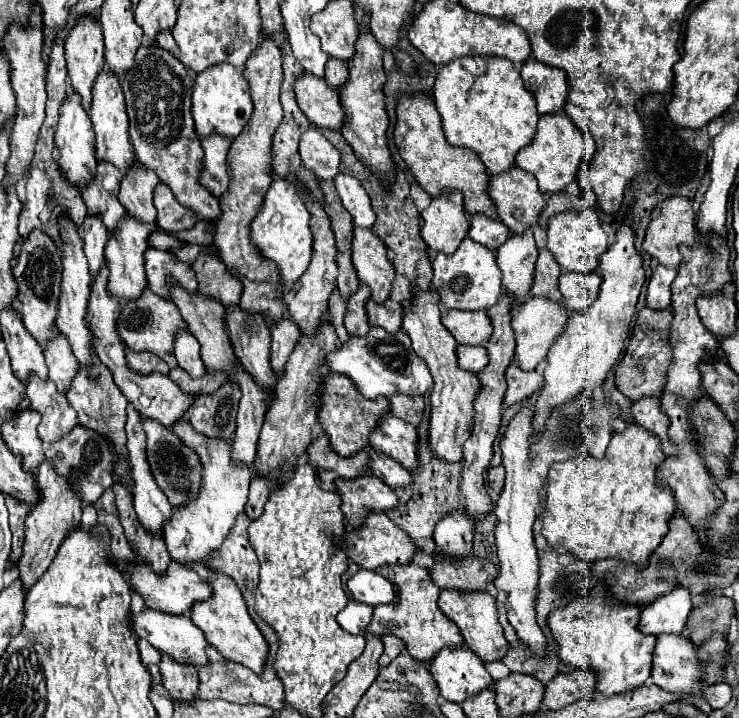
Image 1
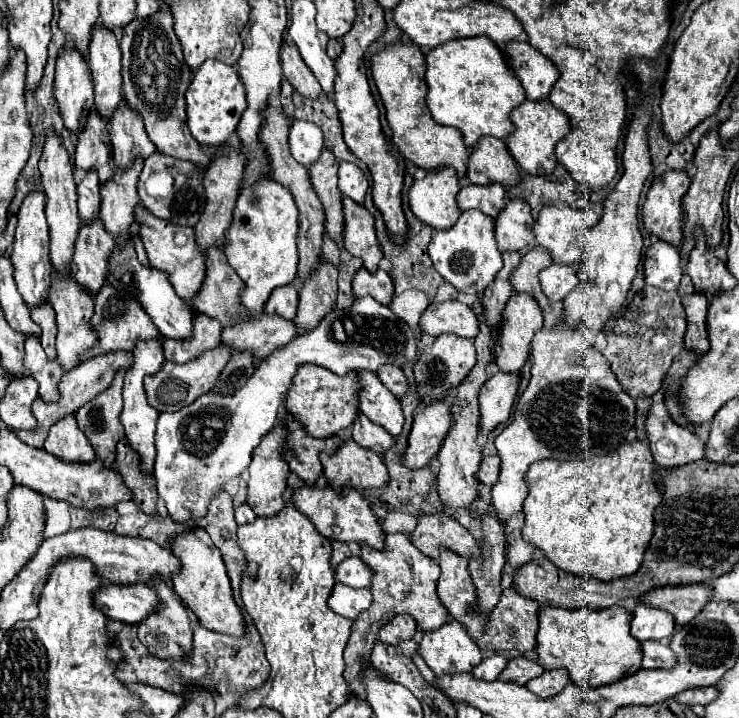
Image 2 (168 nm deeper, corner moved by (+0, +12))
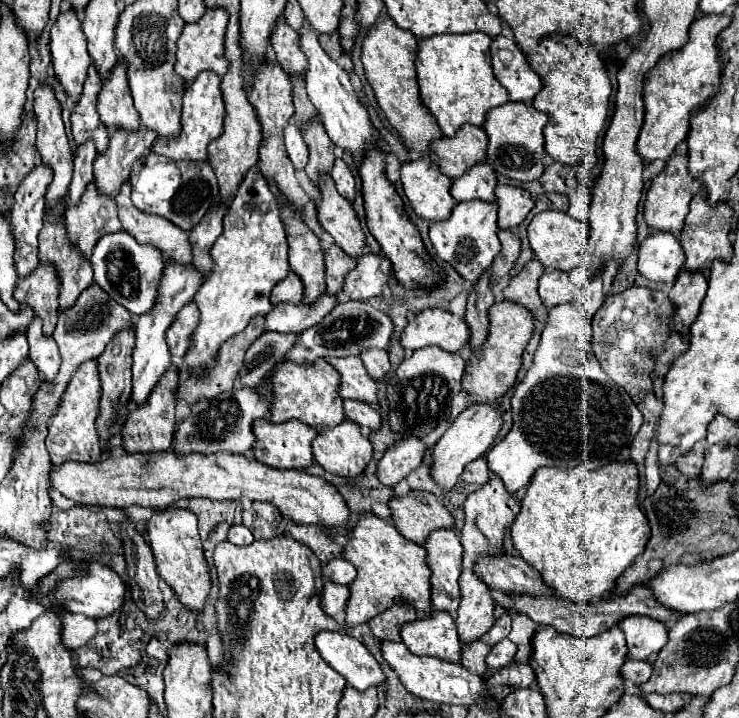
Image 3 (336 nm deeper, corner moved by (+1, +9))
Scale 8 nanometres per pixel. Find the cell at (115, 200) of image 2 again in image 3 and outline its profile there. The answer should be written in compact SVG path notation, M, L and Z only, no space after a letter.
M140 127L136 135L124 135L124 131L114 131L110 137L108 151L96 157L94 179L102 195L116 197L120 187L130 179L130 169L136 159L150 153L156 137L152 131Z

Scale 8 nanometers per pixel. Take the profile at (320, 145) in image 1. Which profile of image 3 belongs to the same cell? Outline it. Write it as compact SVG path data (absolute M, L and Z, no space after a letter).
M290 123L284 129L284 143L286 143L288 157L294 163L294 169L304 169L306 163L308 163L308 145L306 145L306 141L304 141L302 131L300 131L298 125Z

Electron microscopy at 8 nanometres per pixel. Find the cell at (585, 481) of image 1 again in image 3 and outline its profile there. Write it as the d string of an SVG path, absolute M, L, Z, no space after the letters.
M612 461L612 463L606 463L604 467L596 469L596 471L588 471L586 467L578 465L574 469L558 469L558 467L542 467L538 469L532 479L530 479L530 485L526 489L526 495L522 499L522 507L520 507L520 513L516 517L516 521L512 523L512 545L516 547L516 551L522 555L524 561L528 561L536 571L542 573L544 577L544 583L548 587L552 587L556 591L556 595L564 597L564 599L570 599L570 601L592 601L592 599L600 599L604 595L608 595L608 591L614 589L616 585L616 579L636 561L636 557L640 557L646 549L646 543L650 539L650 523L644 515L644 511L640 509L638 505L638 489L640 489L640 477L638 477L638 469L634 465L634 461Z

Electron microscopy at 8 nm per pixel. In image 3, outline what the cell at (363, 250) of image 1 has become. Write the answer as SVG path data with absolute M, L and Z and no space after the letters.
M322 177L320 183L320 205L318 205L318 219L320 225L334 237L336 245L352 255L354 259L362 255L366 247L366 235L360 227L360 219L350 205L348 199L344 199L332 181L332 177Z

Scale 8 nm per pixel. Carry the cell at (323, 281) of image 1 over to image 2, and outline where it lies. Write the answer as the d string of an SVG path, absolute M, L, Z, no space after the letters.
M267 104L263 108L263 124L259 130L259 142L265 146L265 154L269 160L269 176L283 184L285 188L289 188L289 192L293 194L293 200L299 208L299 232L297 232L297 248L299 248L299 278L305 278L319 262L321 258L321 238L325 232L325 214L323 214L323 206L319 196L313 192L311 180L309 180L309 172L305 166L297 164L289 152L289 144L287 144L287 134L289 134L289 118L285 116L281 106L273 106Z

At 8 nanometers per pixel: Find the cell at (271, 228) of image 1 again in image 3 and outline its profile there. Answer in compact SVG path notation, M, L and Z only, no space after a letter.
M258 167L246 173L230 201L224 215L224 231L216 239L210 255L214 259L214 271L194 295L194 303L200 309L200 325L194 331L190 351L184 355L184 363L194 371L212 365L220 343L244 331L250 319L272 311L270 291L290 273L288 235L280 217L278 195Z

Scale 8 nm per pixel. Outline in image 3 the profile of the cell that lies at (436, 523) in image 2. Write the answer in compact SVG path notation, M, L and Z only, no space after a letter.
M410 491L406 497L392 499L390 509L396 529L418 545L426 543L430 531L454 527L452 513L432 493Z

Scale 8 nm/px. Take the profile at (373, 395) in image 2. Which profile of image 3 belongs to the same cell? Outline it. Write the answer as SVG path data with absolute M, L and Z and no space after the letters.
M344 357L344 359L328 359L342 375L340 379L340 397L354 399L368 405L378 405L378 387L376 381L364 369L360 357Z

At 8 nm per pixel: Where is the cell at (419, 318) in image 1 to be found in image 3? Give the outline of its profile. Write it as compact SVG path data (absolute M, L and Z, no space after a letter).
M406 435L404 439L396 441L392 447L386 449L384 457L378 463L378 479L384 485L394 487L400 479L404 479L408 473L422 465L424 453L428 449L430 447L422 439Z

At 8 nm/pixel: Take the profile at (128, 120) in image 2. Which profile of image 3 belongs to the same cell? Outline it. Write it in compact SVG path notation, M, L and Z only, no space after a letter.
M118 63L112 69L108 83L102 83L102 91L98 95L98 115L110 131L124 129L128 133L134 133L140 129L140 119L130 97L124 63Z

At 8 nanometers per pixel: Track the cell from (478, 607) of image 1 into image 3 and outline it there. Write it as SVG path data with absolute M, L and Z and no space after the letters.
M456 529L432 531L426 539L428 567L432 571L432 609L446 611L454 617L460 603L458 571L462 563L462 545Z

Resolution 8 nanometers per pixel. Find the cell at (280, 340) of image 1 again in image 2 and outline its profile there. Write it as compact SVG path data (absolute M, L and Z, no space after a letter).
M289 284L285 288L275 288L265 304L265 312L269 314L275 312L287 320L293 320L297 312L297 302L299 302L299 296L297 296L295 284Z

